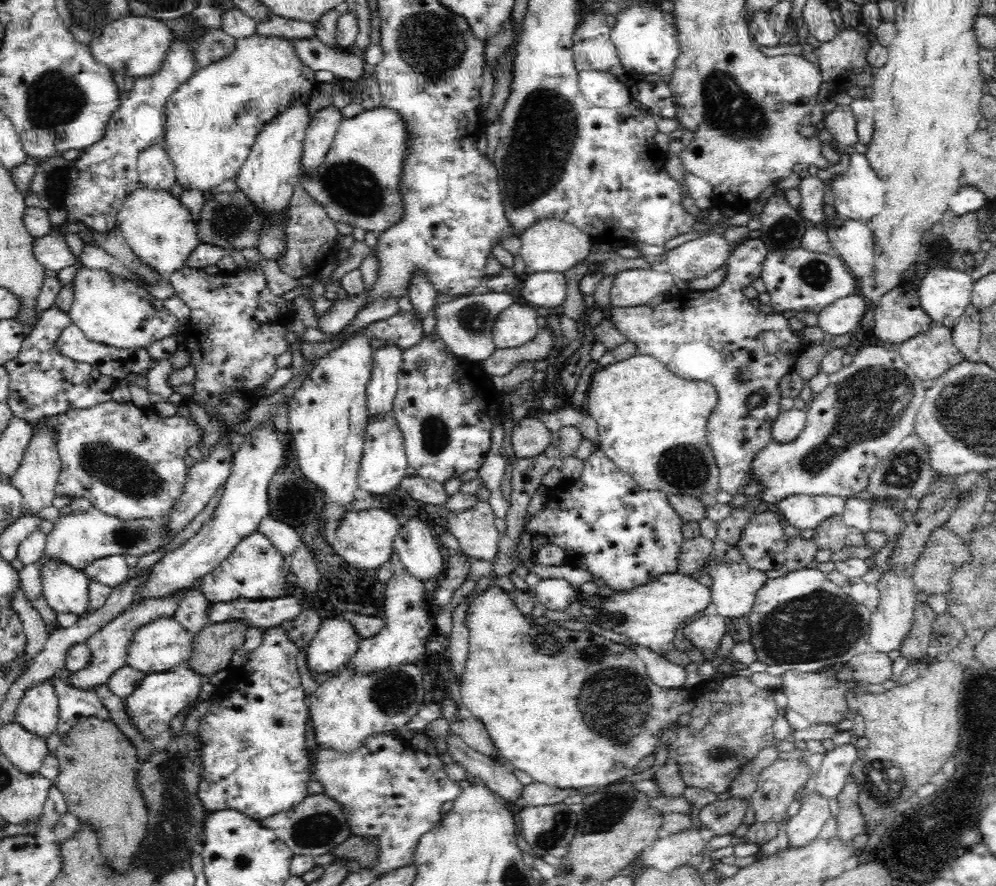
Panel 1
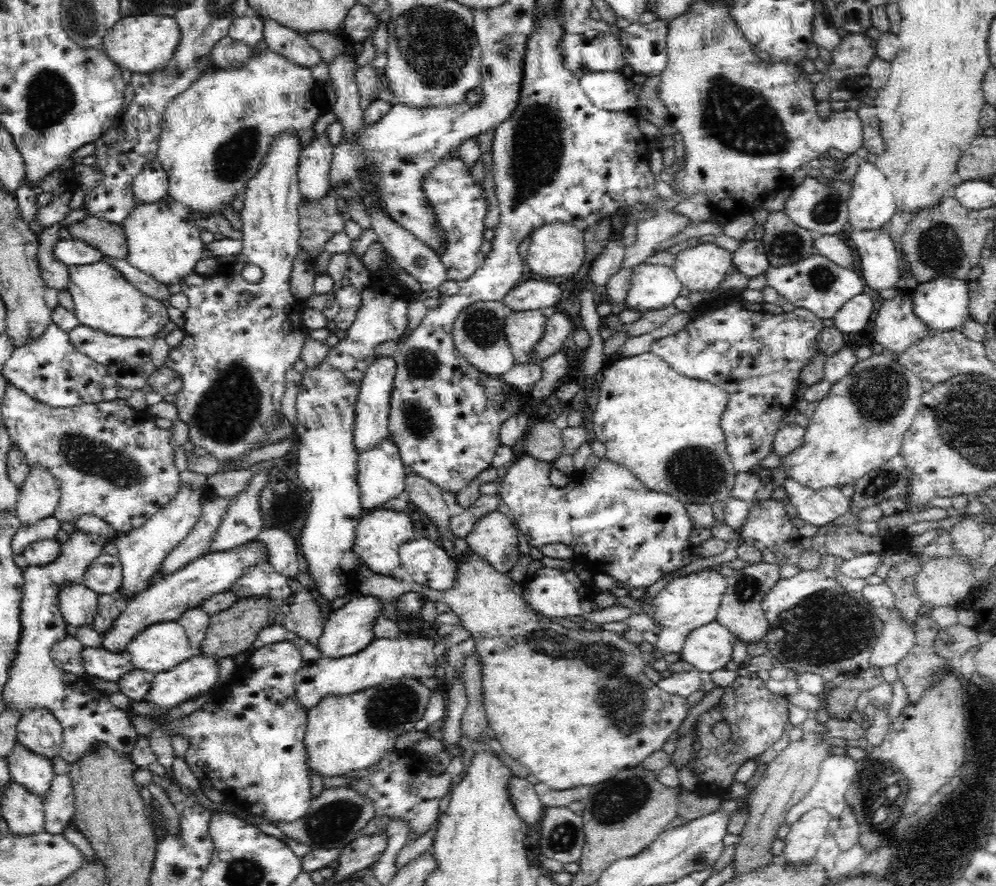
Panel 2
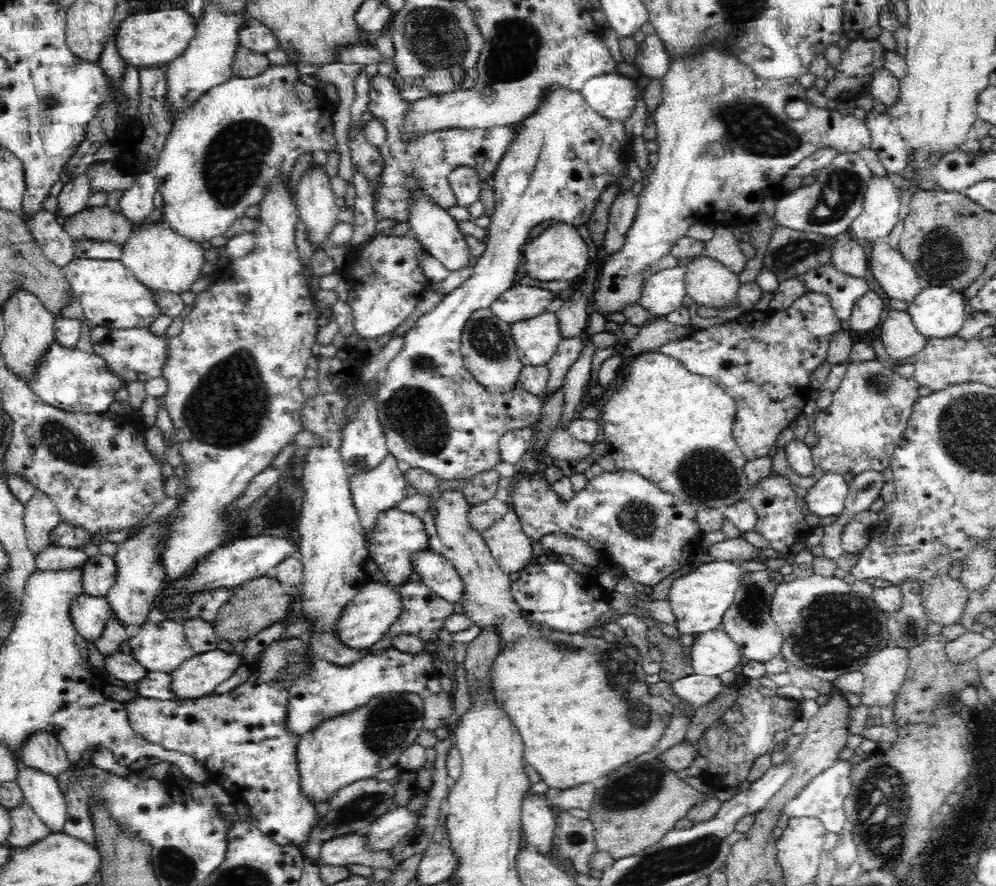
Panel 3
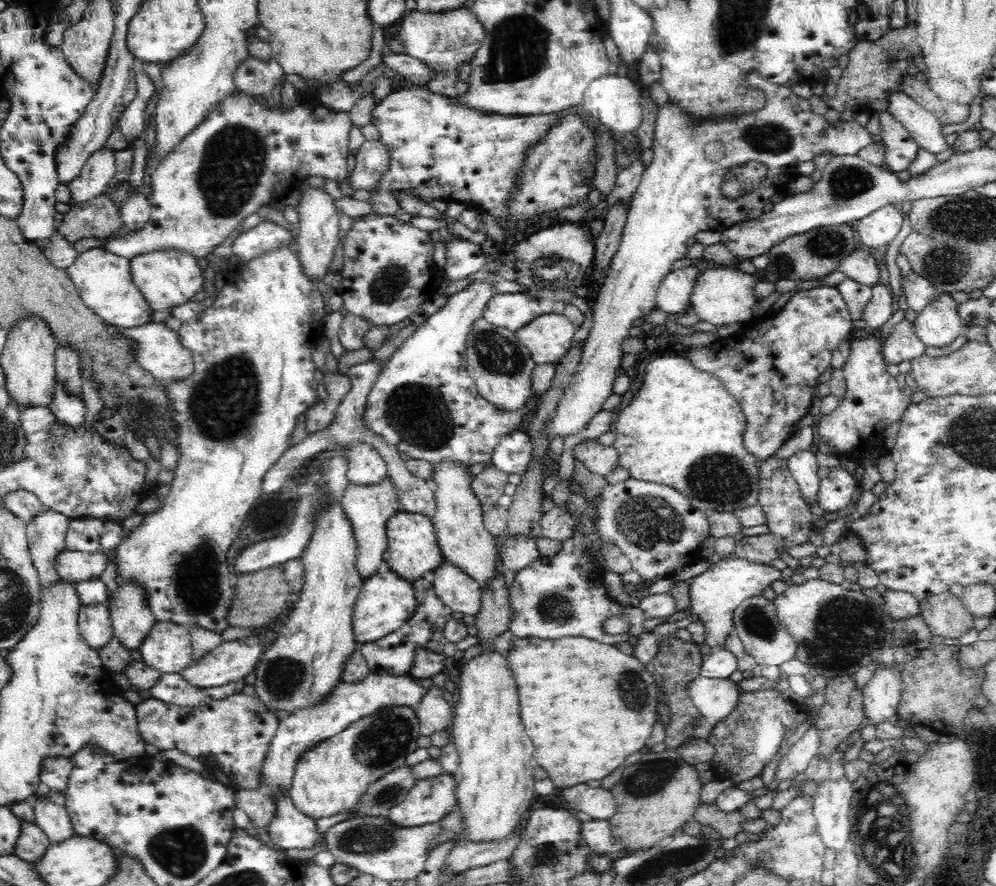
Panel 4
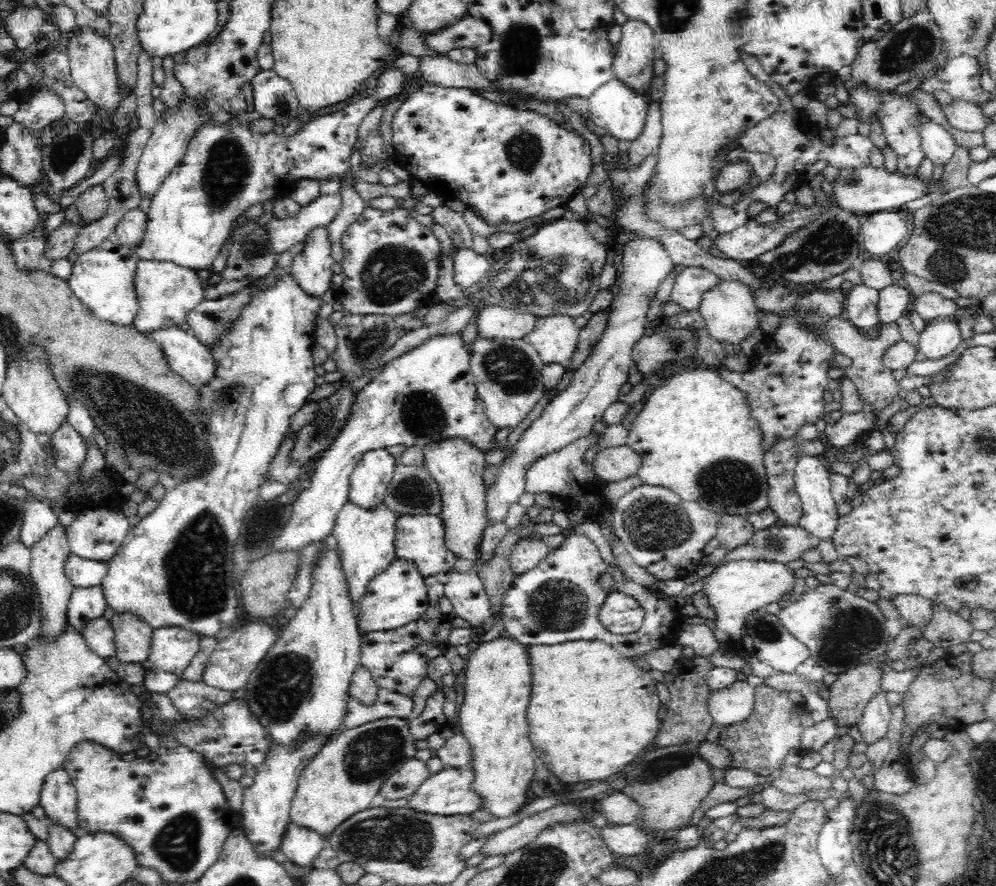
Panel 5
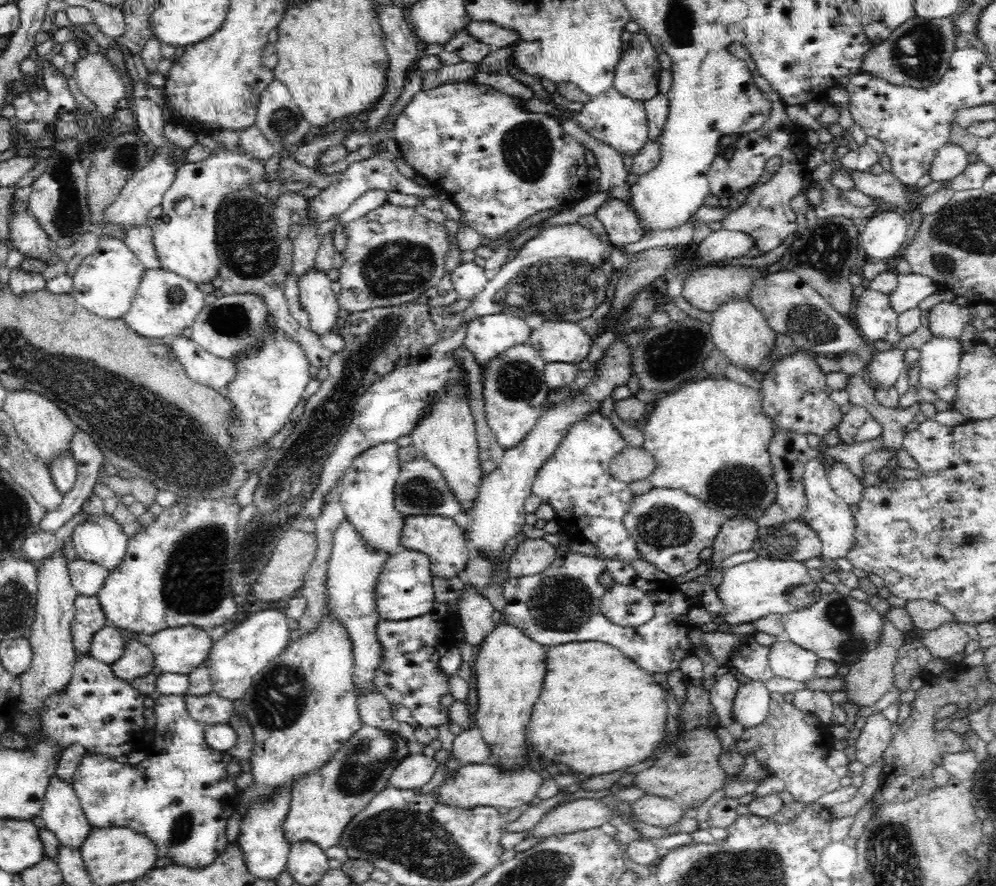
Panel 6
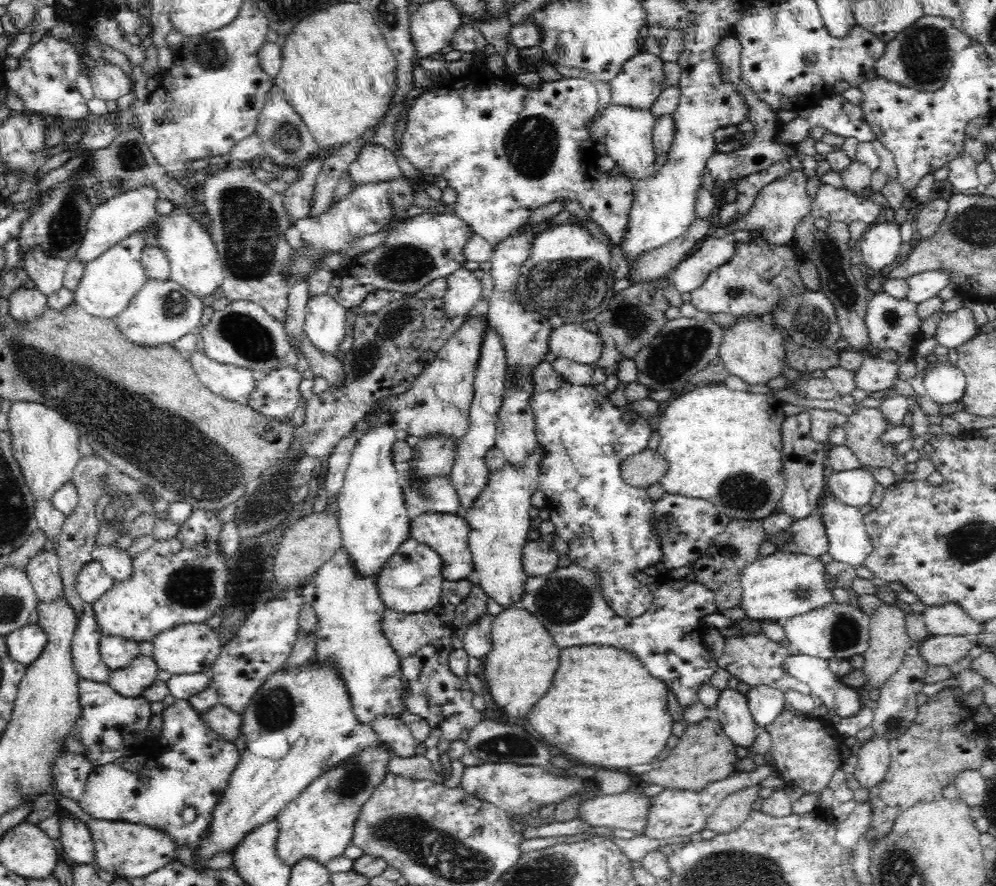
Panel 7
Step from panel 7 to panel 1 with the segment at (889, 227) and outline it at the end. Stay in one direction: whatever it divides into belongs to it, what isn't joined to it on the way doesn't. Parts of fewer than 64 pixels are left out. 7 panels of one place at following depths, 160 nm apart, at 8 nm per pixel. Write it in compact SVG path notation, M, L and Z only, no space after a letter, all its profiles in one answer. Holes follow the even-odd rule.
M864 153L851 154L848 170L825 182L832 187L835 197L834 205L837 214L842 218L852 218L868 225L870 218L875 217L885 208L887 189L884 182L874 173Z

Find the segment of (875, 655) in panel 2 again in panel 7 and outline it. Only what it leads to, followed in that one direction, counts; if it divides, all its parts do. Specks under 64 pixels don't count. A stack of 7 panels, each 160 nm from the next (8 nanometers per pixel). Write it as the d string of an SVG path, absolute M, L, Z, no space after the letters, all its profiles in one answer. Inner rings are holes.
M875 734L862 744L857 754L857 767L853 778L858 780L862 788L874 788L884 780L890 762L889 740Z

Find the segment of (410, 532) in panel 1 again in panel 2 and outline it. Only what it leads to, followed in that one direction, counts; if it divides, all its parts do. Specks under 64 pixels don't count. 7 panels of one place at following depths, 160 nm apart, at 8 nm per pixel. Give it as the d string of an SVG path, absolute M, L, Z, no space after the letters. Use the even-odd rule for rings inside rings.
M416 536L414 540L404 542L399 549L401 566L406 569L414 582L424 586L427 592L436 594L435 599L441 603L446 603L452 611L461 619L461 625L465 628L476 648L474 652L480 657L480 667L483 681L482 701L484 701L485 713L488 717L489 726L496 735L498 746L506 754L509 754L514 760L522 762L538 780L542 780L548 788L552 790L568 790L577 786L594 786L612 778L620 770L634 768L648 758L654 751L662 748L664 743L672 736L672 733L678 730L681 722L688 714L689 706L686 703L686 697L672 695L660 689L656 682L651 682L644 673L645 663L642 658L642 649L637 644L628 642L620 634L608 630L569 630L559 623L552 622L547 618L538 618L537 613L530 608L528 603L522 597L522 584L512 581L506 574L497 572L482 557L473 554L468 550L466 556L460 560L455 560L451 552L446 552L444 548L438 547L430 539ZM508 640L516 640L513 647L508 646ZM554 660L572 660L572 662L554 662ZM608 690L608 692L606 692Z

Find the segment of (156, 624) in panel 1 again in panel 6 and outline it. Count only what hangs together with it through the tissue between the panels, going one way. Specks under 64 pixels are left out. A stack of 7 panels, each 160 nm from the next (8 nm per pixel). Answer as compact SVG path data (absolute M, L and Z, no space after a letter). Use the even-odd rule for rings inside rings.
M199 626L167 628L148 637L155 666L161 673L190 675L212 650L212 637Z

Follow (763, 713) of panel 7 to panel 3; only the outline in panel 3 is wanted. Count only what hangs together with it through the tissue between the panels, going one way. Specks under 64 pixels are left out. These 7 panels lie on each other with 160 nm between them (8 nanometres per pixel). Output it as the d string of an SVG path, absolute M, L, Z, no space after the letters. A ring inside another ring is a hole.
M698 674L670 683L670 689L676 696L698 707L716 700L724 688L720 678Z

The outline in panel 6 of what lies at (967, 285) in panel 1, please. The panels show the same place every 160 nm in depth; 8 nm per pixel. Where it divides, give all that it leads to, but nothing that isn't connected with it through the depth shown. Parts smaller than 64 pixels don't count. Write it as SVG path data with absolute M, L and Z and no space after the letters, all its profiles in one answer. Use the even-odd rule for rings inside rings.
M934 337L921 346L919 380L925 391L934 391L959 380L962 342L959 339Z

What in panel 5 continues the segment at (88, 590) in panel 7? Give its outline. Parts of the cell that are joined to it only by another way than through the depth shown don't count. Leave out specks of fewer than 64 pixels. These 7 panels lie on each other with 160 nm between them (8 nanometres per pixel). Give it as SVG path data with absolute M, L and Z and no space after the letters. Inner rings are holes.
M71 554L65 563L65 574L74 587L94 587L102 585L109 563L88 561Z

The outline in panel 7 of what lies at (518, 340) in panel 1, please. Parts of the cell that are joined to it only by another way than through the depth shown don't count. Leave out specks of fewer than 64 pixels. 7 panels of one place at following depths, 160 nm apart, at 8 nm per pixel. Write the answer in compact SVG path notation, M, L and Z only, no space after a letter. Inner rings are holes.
M578 323L564 324L552 328L548 352L557 358L566 358L578 364L592 364L600 358L604 340Z

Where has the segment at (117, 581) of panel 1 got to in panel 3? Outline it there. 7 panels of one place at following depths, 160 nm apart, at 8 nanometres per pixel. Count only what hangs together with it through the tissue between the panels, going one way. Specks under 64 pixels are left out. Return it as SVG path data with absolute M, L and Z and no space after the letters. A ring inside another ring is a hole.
M99 553L97 556L89 557L89 562L83 570L83 593L90 597L106 597L116 580L115 558Z

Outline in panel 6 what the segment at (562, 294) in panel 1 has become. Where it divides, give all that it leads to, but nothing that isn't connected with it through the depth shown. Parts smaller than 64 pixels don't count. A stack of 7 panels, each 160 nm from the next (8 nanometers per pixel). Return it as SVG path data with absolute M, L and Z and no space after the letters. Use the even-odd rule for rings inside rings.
M489 314L472 319L467 329L463 345L475 356L481 372L504 350L527 343L532 332L524 318L507 314Z

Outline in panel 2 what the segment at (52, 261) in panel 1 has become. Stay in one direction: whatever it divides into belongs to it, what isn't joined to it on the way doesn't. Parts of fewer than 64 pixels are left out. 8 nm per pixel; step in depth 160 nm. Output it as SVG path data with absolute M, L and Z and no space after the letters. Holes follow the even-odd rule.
M61 239L54 245L54 257L58 262L80 266L102 261L103 254L98 248L76 239Z

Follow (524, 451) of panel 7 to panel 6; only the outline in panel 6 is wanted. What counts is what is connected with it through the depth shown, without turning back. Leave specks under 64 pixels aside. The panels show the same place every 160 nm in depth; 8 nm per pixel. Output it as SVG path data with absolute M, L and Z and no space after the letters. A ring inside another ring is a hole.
M527 342L504 350L481 372L486 418L504 451L520 444L546 409L545 402L552 390L545 379L546 365L540 352Z

